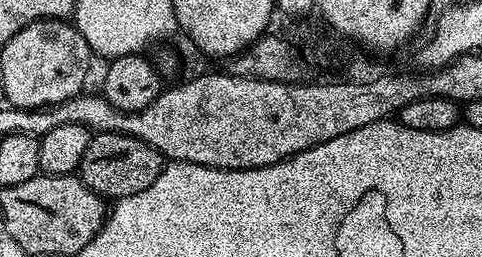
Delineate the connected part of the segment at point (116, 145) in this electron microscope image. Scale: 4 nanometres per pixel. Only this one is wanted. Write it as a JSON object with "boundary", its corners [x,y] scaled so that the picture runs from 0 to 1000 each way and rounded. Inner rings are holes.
{"boundary":[[[195,518],[183,588],[174,588],[174,619],[166,619],[160,685],[214,774],[243,774],[282,759],[282,743],[299,743],[299,728],[324,712],[324,681],[332,681],[336,654],[336,599],[307,556],[255,518]]]}

